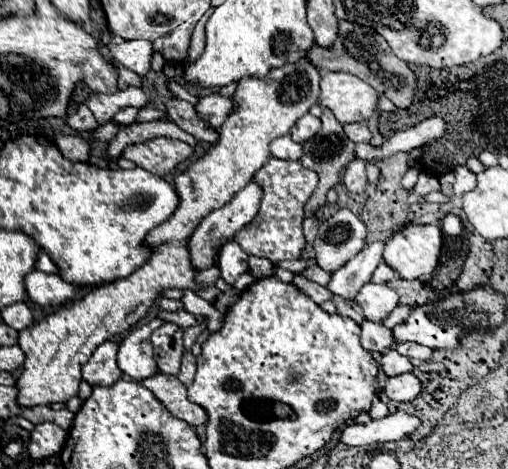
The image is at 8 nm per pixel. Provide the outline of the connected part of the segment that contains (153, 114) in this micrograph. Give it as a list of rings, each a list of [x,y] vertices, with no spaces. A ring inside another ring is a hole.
[[[144,107],[138,111],[138,117],[136,117],[136,123],[144,123],[144,121],[154,121],[154,119],[162,119],[164,113],[158,111],[158,109],[152,109],[152,107]]]

